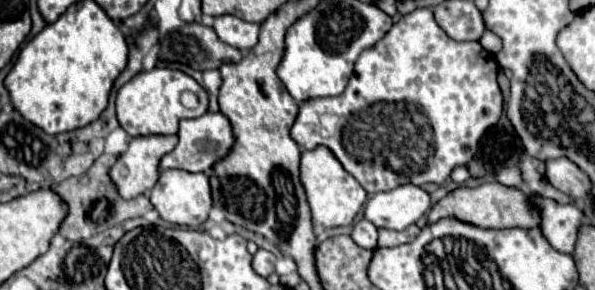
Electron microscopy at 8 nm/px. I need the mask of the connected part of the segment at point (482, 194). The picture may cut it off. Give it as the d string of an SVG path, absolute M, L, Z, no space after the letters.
M496 181L484 183L474 189L462 187L462 189L452 191L450 195L446 195L442 201L438 201L432 207L432 211L428 215L428 225L436 223L438 219L444 219L444 217L462 219L462 223L474 223L476 227L482 227L482 229L510 229L510 227L532 229L540 221L536 207L528 201L528 195L522 189L504 187Z

